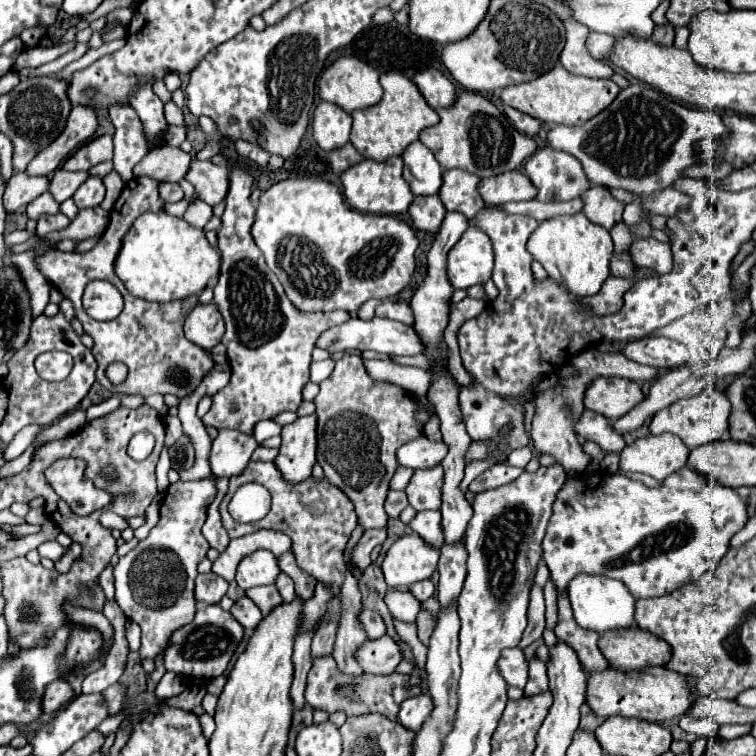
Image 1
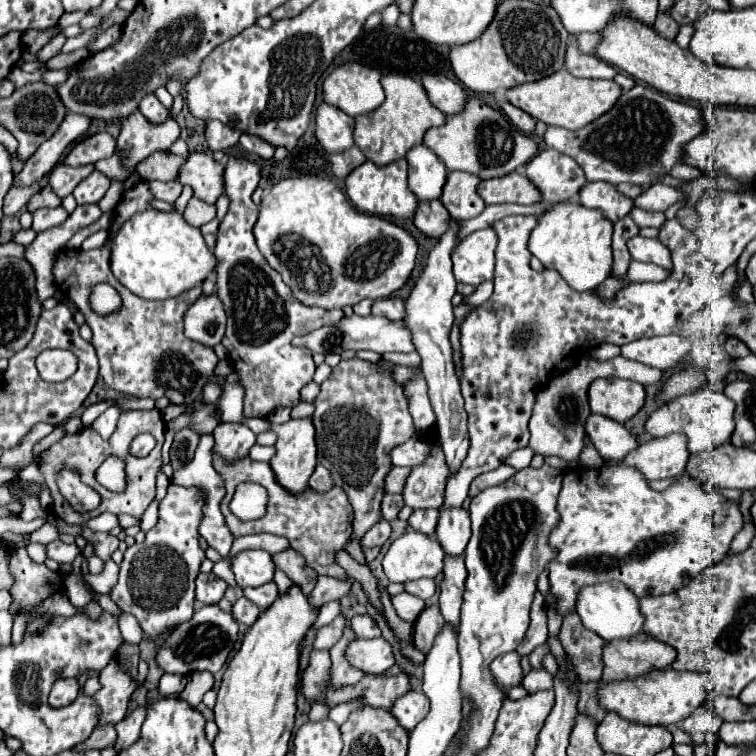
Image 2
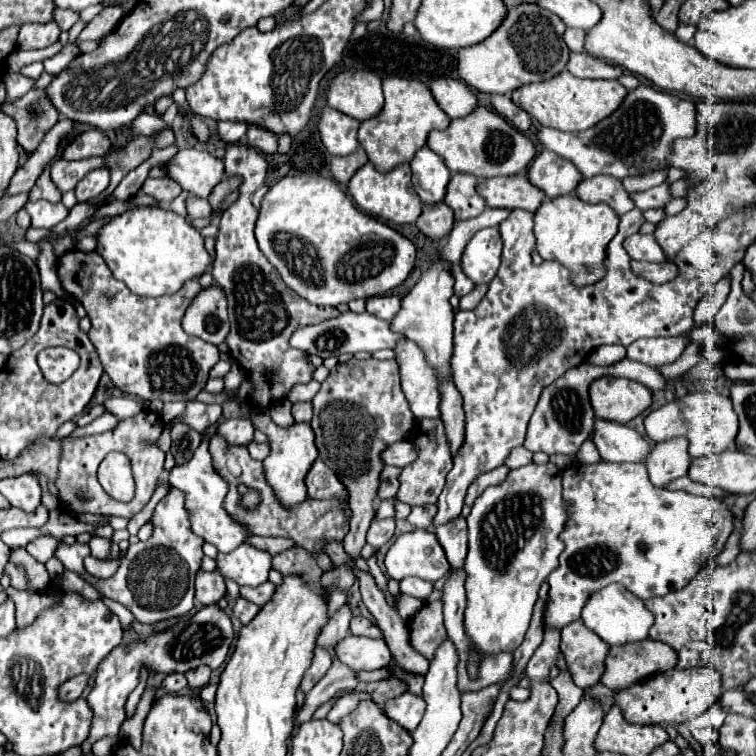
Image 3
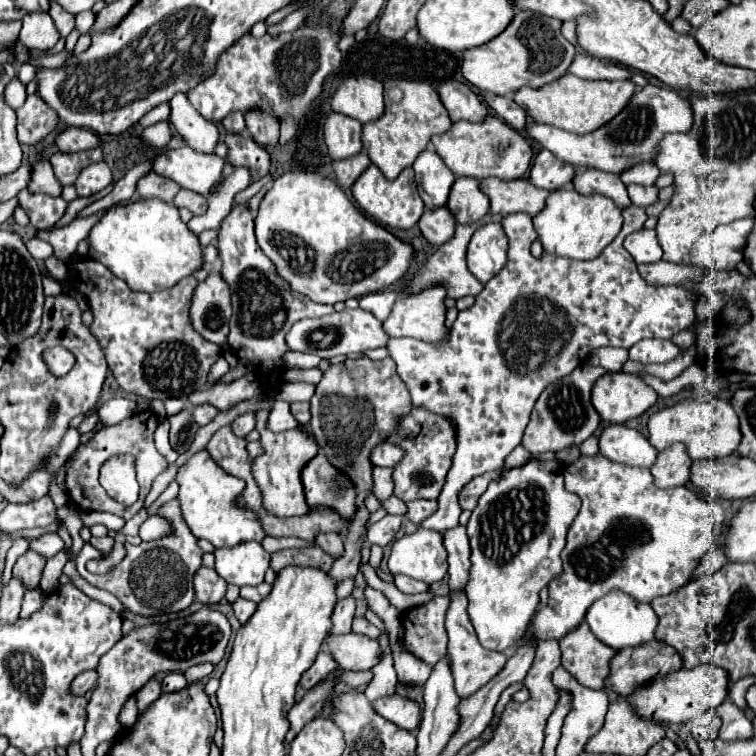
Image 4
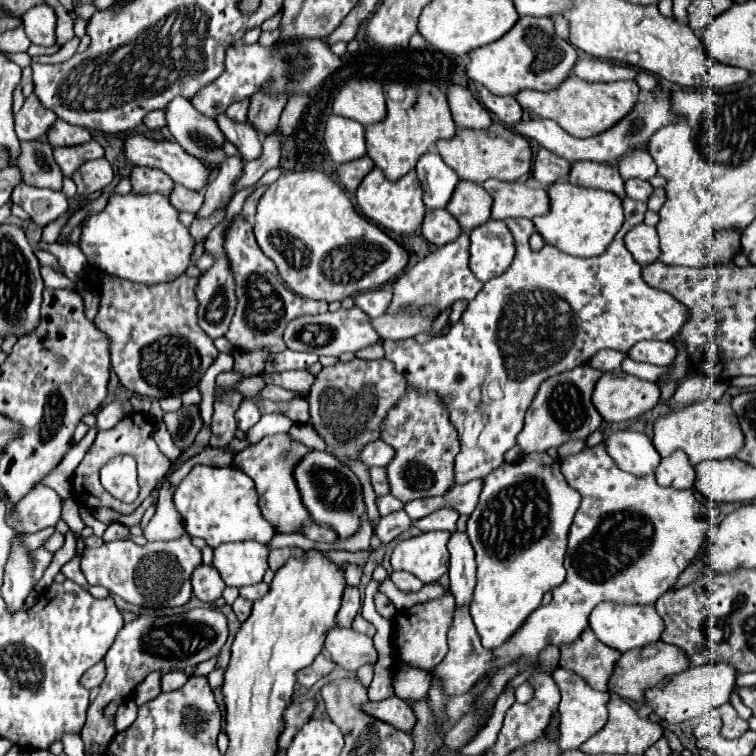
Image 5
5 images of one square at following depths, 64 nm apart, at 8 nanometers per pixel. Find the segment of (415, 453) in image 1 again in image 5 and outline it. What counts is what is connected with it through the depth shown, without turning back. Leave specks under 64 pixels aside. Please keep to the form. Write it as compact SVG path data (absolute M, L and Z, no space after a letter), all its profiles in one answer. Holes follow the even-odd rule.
M374 440L370 444L366 444L366 448L362 448L362 452L358 452L358 458L366 464L366 466L386 466L394 456L394 450L382 442L382 440Z

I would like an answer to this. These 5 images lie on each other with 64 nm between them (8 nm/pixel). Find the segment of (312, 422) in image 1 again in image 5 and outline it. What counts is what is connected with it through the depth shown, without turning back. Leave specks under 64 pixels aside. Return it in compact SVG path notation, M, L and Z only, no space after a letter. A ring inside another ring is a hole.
M274 434L274 436L264 436L258 444L252 444L246 450L238 452L234 456L234 464L238 464L238 468L244 470L256 482L256 490L260 494L260 500L258 500L260 512L274 526L274 530L278 534L300 532L300 534L306 534L314 542L334 542L336 532L326 526L322 528L320 524L316 524L310 518L308 510L304 508L304 504L300 500L300 492L296 488L296 482L292 478L292 468L294 468L296 460L300 460L306 452L310 452L310 448L296 442L290 434ZM286 452L290 456L282 458L282 454L286 454Z

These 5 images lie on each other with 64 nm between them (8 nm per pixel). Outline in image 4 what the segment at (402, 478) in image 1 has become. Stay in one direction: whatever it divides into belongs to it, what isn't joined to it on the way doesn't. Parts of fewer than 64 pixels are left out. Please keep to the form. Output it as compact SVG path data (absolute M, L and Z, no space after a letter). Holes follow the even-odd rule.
M374 468L372 472L372 478L374 478L374 496L382 502L386 498L392 496L392 490L394 490L394 482L392 482L392 470L390 468Z

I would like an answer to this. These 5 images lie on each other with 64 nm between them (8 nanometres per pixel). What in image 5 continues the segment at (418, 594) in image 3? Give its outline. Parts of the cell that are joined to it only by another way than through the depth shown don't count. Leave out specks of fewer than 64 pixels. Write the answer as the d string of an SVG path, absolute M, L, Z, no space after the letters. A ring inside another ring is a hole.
M392 572L390 574L390 580L400 588L400 590L420 590L424 584L422 580L418 580L416 576L410 576L410 572Z

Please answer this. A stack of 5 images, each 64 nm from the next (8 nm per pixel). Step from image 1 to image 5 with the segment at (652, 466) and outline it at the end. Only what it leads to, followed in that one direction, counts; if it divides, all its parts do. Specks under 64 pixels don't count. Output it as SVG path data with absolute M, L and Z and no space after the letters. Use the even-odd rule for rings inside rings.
M682 450L664 458L656 468L656 482L660 486L690 490L694 484L694 478L696 478L694 466L690 464L690 460L686 460L686 454Z

